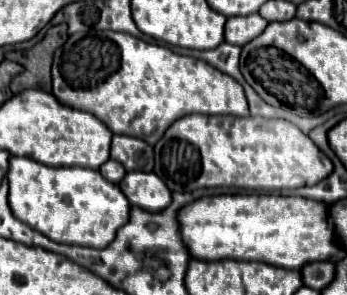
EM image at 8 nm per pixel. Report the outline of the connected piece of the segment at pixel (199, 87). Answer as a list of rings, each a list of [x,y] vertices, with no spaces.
[[[88,31],[88,33],[70,35],[68,41],[54,53],[52,93],[58,97],[62,105],[92,113],[112,133],[142,137],[142,141],[150,145],[154,145],[178,117],[190,113],[248,117],[248,103],[244,97],[244,89],[232,77],[220,73],[218,69],[214,69],[212,65],[200,59],[178,55],[162,45],[146,43],[142,39],[116,31]]]

